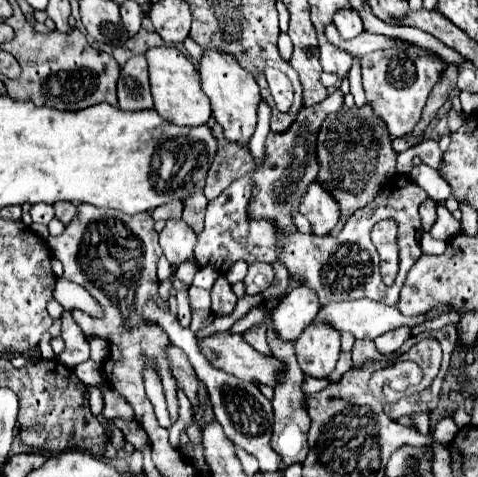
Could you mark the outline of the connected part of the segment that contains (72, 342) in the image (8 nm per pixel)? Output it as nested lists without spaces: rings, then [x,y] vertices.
[[[61,310],[61,338],[65,342],[65,350],[59,354],[59,360],[67,364],[69,368],[75,368],[77,364],[89,360],[89,344],[81,332],[81,328],[73,322],[71,312]]]

